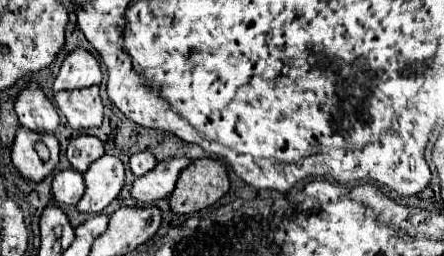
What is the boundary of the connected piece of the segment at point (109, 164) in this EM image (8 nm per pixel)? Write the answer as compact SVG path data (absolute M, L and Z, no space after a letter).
M104 154L84 172L86 194L76 204L80 212L98 214L102 212L114 198L118 198L124 186L124 166L116 156Z

